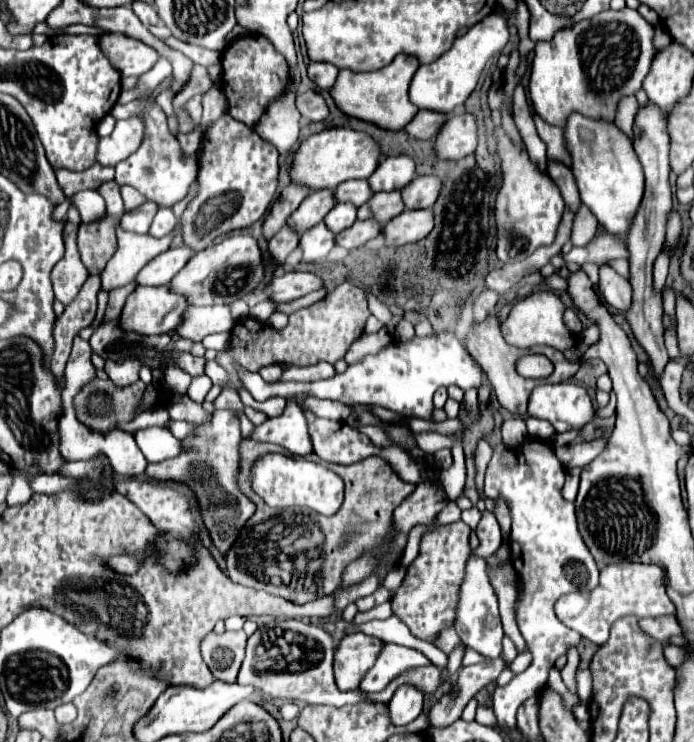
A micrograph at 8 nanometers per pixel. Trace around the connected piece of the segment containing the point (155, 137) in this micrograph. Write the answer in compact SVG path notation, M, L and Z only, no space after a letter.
M169 76L153 91L151 97L135 99L127 105L113 107L113 115L117 119L121 119L121 115L141 117L145 123L145 135L141 147L133 155L115 165L115 181L119 185L135 187L141 195L147 197L147 201L153 201L159 207L173 207L177 201L181 201L187 195L191 181L197 177L197 165L191 159L183 159L177 139L167 129L167 117L163 109L157 105L157 96L161 91L170 90L171 84L172 77Z

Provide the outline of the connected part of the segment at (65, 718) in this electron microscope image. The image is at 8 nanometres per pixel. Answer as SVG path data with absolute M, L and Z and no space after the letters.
M65 703L65 705L59 705L55 709L55 717L59 723L71 723L75 717L77 717L77 709L73 703Z

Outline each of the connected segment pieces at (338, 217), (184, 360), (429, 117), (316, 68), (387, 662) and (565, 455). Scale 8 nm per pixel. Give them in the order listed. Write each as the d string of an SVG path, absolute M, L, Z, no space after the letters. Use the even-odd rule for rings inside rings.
M337 203L323 219L323 223L327 223L329 231L343 231L347 227L351 227L355 223L355 215L357 215L357 207L351 203Z
M179 353L179 365L193 377L205 373L205 363L207 363L205 357L195 357L191 353Z
M419 111L405 127L407 135L415 137L415 139L433 139L437 135L437 131L441 129L441 125L445 123L445 115L443 113L435 113L435 111Z
M311 61L307 67L309 79L313 83L317 83L317 87L321 87L321 89L331 89L337 79L337 73L339 73L339 69L331 63L313 63Z
M385 643L381 647L379 659L371 667L371 671L367 671L367 675L361 679L359 687L363 691L381 691L401 671L419 665L429 665L429 659L421 651L397 643Z
M600 437L591 443L577 443L577 445L563 445L555 449L555 455L559 455L559 461L565 467L583 467L591 463L607 445L608 439Z

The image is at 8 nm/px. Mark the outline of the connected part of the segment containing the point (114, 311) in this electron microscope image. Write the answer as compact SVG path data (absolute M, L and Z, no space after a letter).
M125 285L125 287L119 287L119 289L115 289L115 291L109 293L107 309L105 309L105 315L103 315L101 323L107 323L107 321L111 321L111 319L117 319L119 311L121 311L123 305L125 305L127 295L129 295L133 289L135 289L135 285Z

